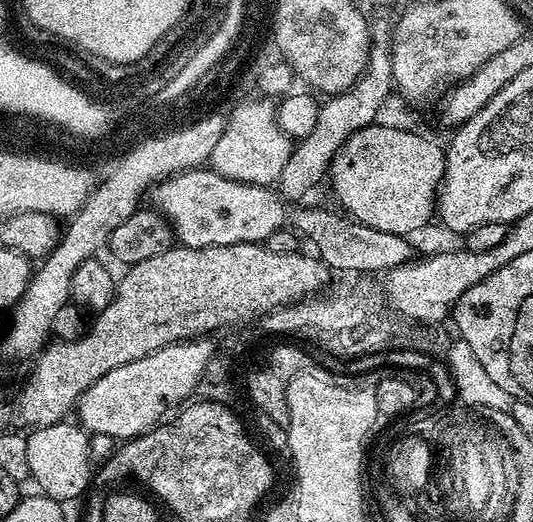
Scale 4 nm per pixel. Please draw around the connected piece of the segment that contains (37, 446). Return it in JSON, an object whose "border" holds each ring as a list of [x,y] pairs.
{"border":[[[64,420],[52,426],[40,426],[27,434],[29,444],[30,481],[36,482],[38,493],[54,502],[68,504],[88,493],[87,485],[93,478],[93,459],[89,452],[89,434],[82,426]]]}

